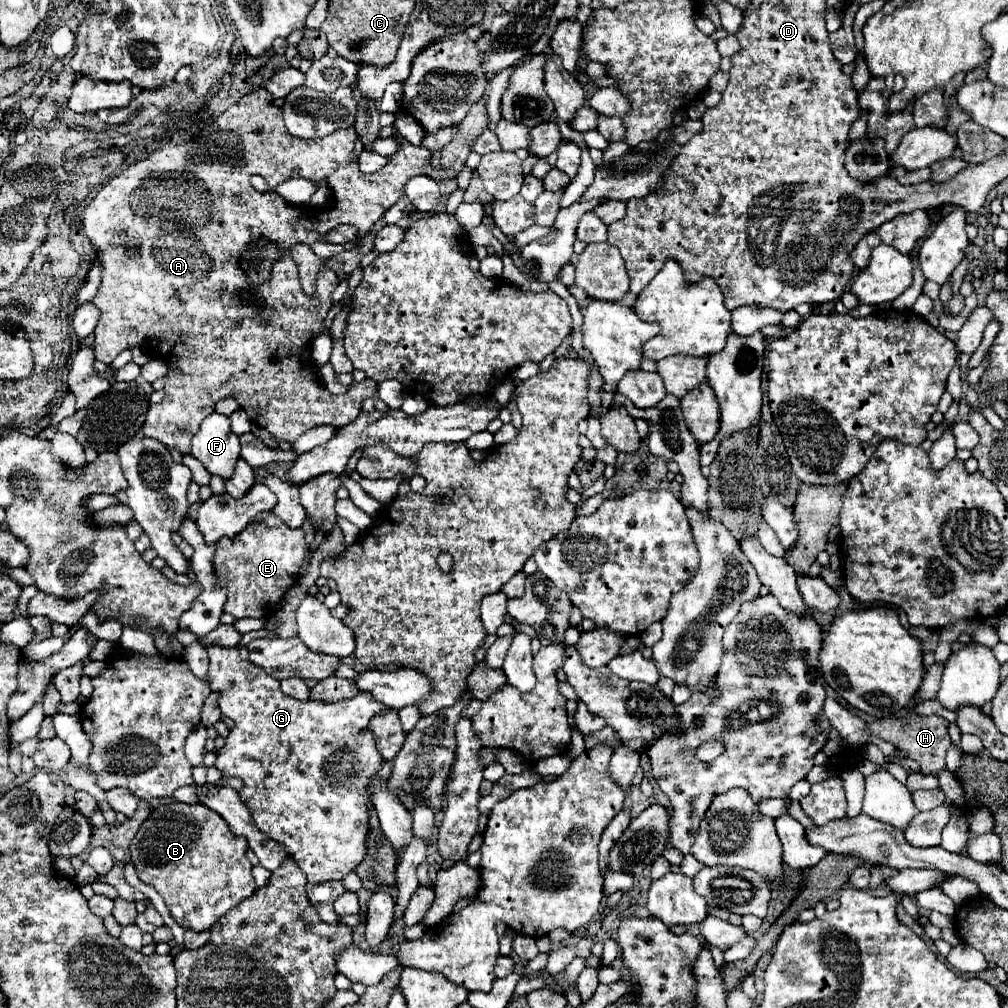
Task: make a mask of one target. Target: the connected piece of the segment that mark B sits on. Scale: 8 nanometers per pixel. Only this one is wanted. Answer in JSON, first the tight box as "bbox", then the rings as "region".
{"bbox":[130,802,254,932],"region":[[[172,802],[166,806],[158,806],[150,812],[146,822],[136,832],[134,840],[130,842],[130,856],[132,864],[136,866],[138,878],[158,890],[164,898],[170,916],[188,930],[204,932],[214,926],[230,908],[238,906],[242,900],[254,894],[254,878],[250,874],[252,864],[246,858],[248,842],[240,836],[232,836],[226,820],[212,812],[202,804],[182,804]]]}

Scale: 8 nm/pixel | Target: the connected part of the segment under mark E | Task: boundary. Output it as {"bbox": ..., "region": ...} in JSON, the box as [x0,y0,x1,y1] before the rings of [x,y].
{"bbox":[214,514,306,618],"region":[[[274,514],[264,516],[260,522],[250,524],[234,538],[218,540],[214,554],[214,570],[218,584],[228,590],[224,612],[234,618],[272,618],[278,602],[296,584],[300,566],[306,554],[306,540],[302,528],[288,528]]]}

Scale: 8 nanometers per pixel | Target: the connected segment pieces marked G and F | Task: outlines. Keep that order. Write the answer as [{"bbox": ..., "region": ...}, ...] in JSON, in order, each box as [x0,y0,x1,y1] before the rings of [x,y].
[{"bbox":[206,644,386,884],"region":[[[206,644],[210,668],[208,682],[212,692],[218,692],[218,708],[224,716],[234,720],[234,730],[226,738],[226,746],[218,750],[216,768],[224,776],[238,776],[244,780],[240,800],[252,814],[256,828],[268,838],[282,844],[290,858],[296,860],[308,882],[320,884],[328,880],[342,880],[364,858],[368,808],[368,784],[380,770],[382,756],[376,750],[374,734],[368,724],[372,716],[386,710],[366,692],[336,704],[320,704],[312,700],[296,700],[280,690],[280,682],[262,672],[262,668],[248,664],[238,656],[238,648],[224,648]]]},{"bbox":[192,412,240,480],"region":[[[218,412],[210,414],[208,418],[202,420],[198,432],[194,434],[192,438],[192,456],[196,460],[202,462],[202,466],[210,472],[210,474],[216,474],[224,480],[228,480],[236,468],[236,460],[240,458],[240,440],[238,436],[230,430],[230,418],[228,416],[222,416]]]}]

